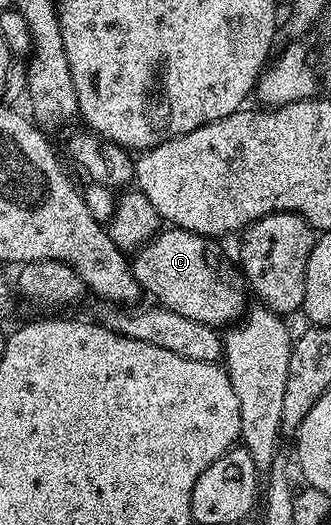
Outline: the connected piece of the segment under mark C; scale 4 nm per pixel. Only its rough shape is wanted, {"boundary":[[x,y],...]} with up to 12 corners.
{"boundary":[[163,229],[132,270],[147,296],[215,329],[248,284],[209,235]]}

